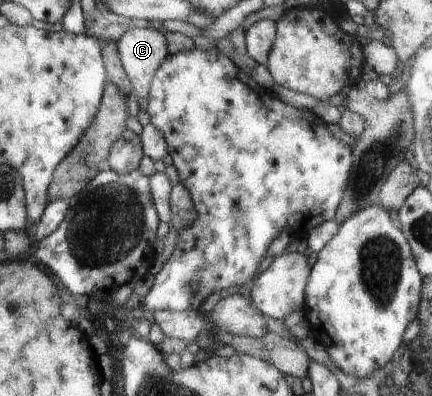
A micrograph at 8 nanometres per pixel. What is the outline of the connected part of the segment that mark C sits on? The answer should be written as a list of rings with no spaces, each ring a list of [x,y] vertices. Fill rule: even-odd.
[[[158,27],[132,28],[117,42],[119,57],[132,83],[131,93],[140,100],[149,97],[154,73],[168,57],[168,38]]]

